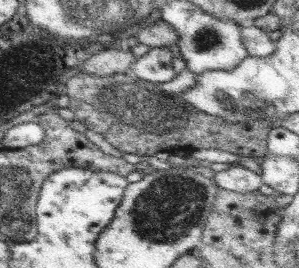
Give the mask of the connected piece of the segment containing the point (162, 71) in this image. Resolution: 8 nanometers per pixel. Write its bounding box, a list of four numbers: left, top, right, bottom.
[129,47,176,83]

